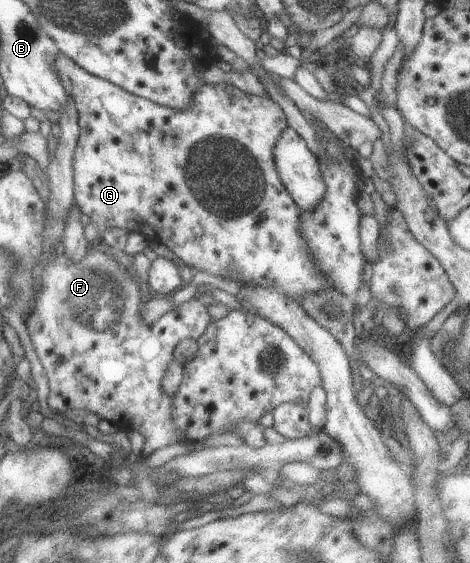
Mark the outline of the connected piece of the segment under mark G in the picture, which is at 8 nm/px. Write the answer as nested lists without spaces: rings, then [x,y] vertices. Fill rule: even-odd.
[[[63,53],[56,54],[52,66],[56,68],[65,92],[72,94],[78,112],[80,130],[78,130],[78,140],[76,140],[76,147],[72,154],[74,198],[83,218],[97,224],[100,234],[108,228],[120,228],[140,233],[146,236],[149,242],[156,241],[179,257],[186,264],[188,276],[199,271],[207,271],[212,276],[221,276],[240,284],[242,282],[254,284],[254,286],[258,284],[262,288],[268,286],[268,288],[282,292],[288,300],[294,300],[298,304],[302,304],[302,298],[306,294],[320,294],[324,290],[338,291],[338,288],[334,288],[322,276],[320,270],[316,270],[312,254],[310,254],[310,246],[306,244],[304,236],[300,236],[300,207],[296,206],[296,202],[292,200],[292,196],[284,187],[276,169],[274,146],[276,146],[278,136],[282,134],[282,130],[287,128],[288,124],[282,108],[275,101],[266,98],[266,96],[246,94],[246,92],[242,92],[232,85],[228,86],[228,84],[220,82],[220,84],[202,86],[200,92],[196,92],[196,104],[192,108],[172,110],[172,108],[166,108],[166,106],[160,106],[160,104],[154,104],[150,100],[134,96],[134,94],[122,90],[120,86],[108,82],[108,80],[102,80],[94,74],[84,72],[84,68],[80,68],[74,60],[70,60]]]

